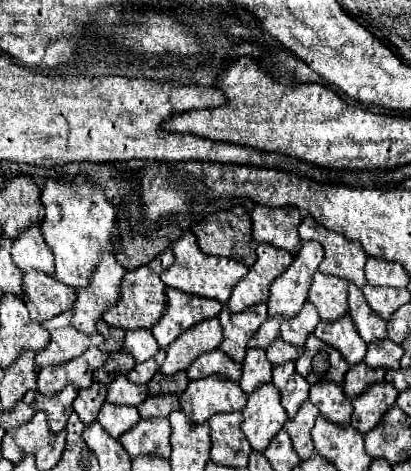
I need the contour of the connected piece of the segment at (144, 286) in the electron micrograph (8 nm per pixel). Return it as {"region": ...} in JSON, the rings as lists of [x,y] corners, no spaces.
{"region":[[[165,249],[159,257],[155,257],[151,263],[143,265],[141,269],[127,271],[123,277],[121,285],[121,299],[117,305],[107,309],[103,315],[103,321],[109,323],[111,327],[121,327],[125,331],[137,331],[137,329],[151,329],[165,313],[167,307],[167,295],[165,295],[165,285],[161,281],[161,273],[169,269],[169,265],[175,261],[171,249]]]}

